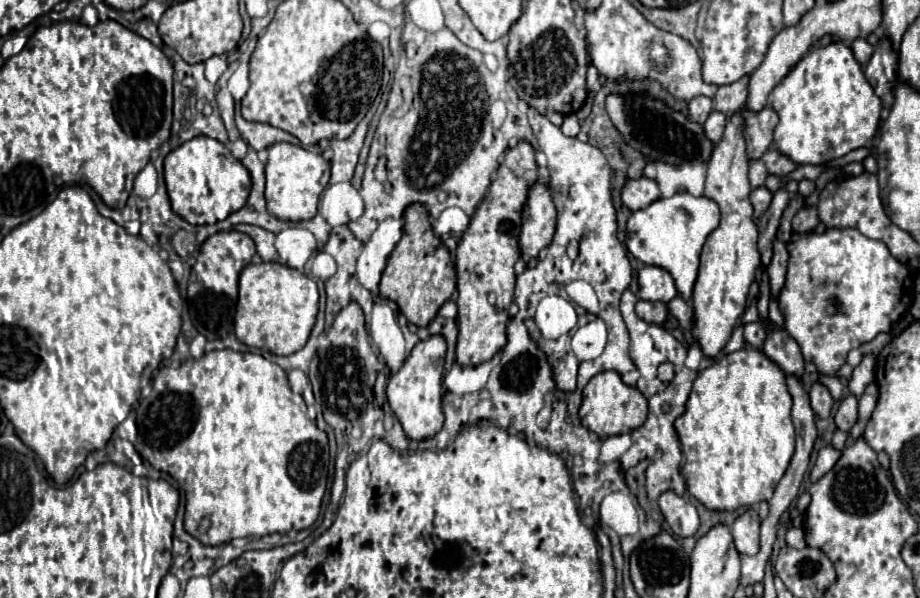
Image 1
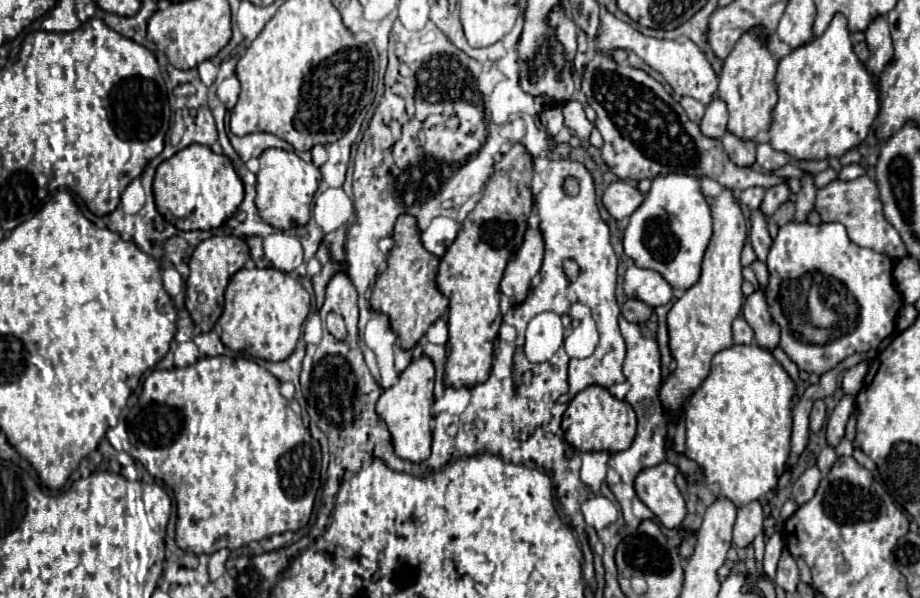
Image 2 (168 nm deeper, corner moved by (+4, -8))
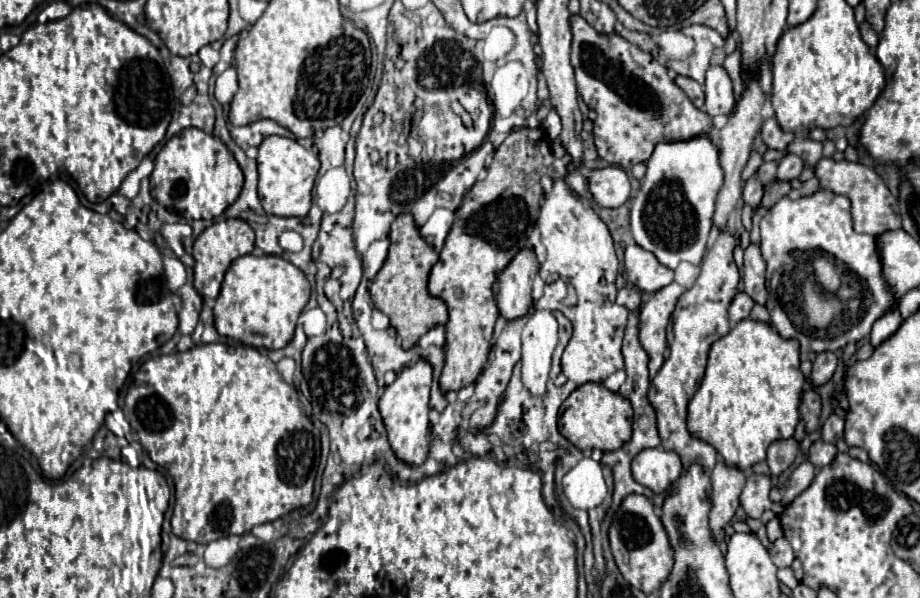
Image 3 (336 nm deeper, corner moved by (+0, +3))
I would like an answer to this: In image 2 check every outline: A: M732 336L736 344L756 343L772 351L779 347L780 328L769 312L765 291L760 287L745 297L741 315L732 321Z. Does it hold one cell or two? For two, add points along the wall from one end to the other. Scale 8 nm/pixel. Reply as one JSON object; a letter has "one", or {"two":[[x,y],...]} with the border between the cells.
{"A":{"two":[[742,315],[753,332],[754,341]]}}

